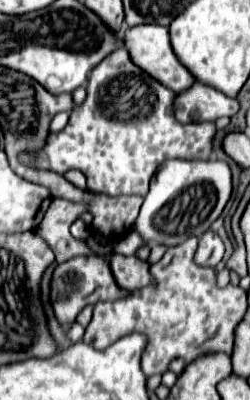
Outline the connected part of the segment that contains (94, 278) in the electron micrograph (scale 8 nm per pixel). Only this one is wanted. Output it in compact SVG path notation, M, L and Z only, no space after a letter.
M102 255L92 257L76 257L68 259L66 263L58 263L52 271L50 281L50 303L54 309L54 315L60 325L72 325L76 321L76 315L86 307L94 305L98 301L116 301L124 295L130 295L130 291L120 289L114 281L114 275L110 271L110 263Z

